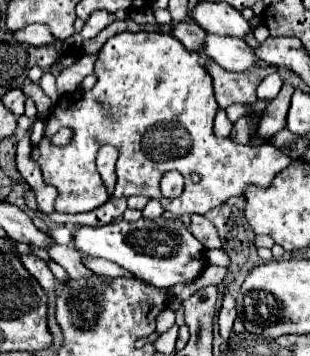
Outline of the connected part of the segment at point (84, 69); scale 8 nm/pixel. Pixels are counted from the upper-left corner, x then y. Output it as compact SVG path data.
M81 55L71 67L63 69L59 75L57 75L57 91L63 95L63 93L73 93L77 91L79 83L89 75L93 73L93 65L95 65L95 55Z

